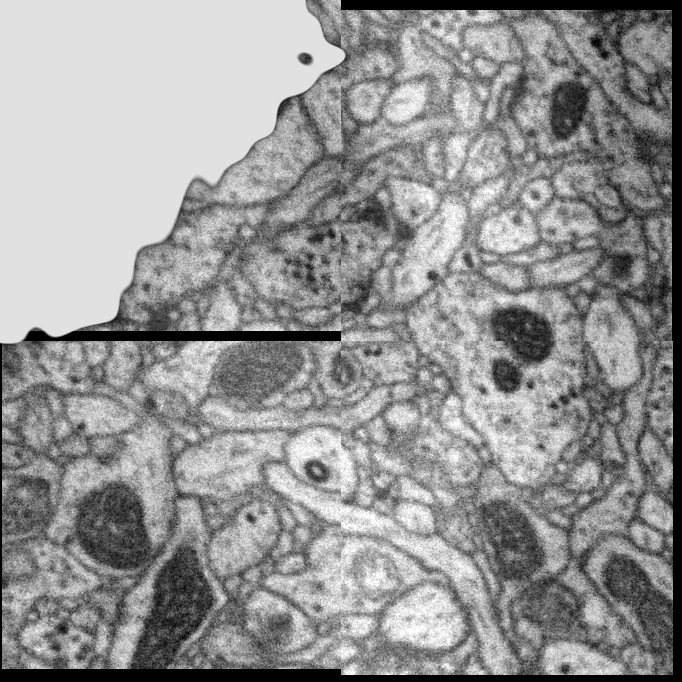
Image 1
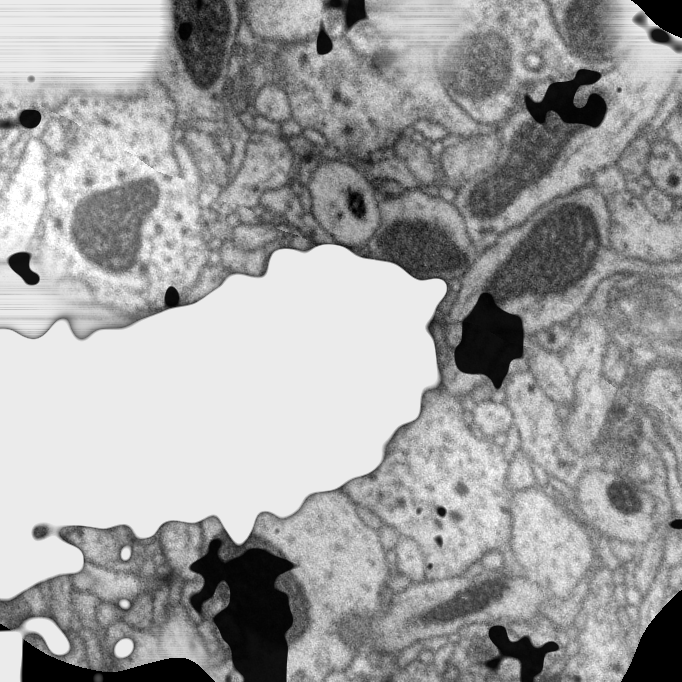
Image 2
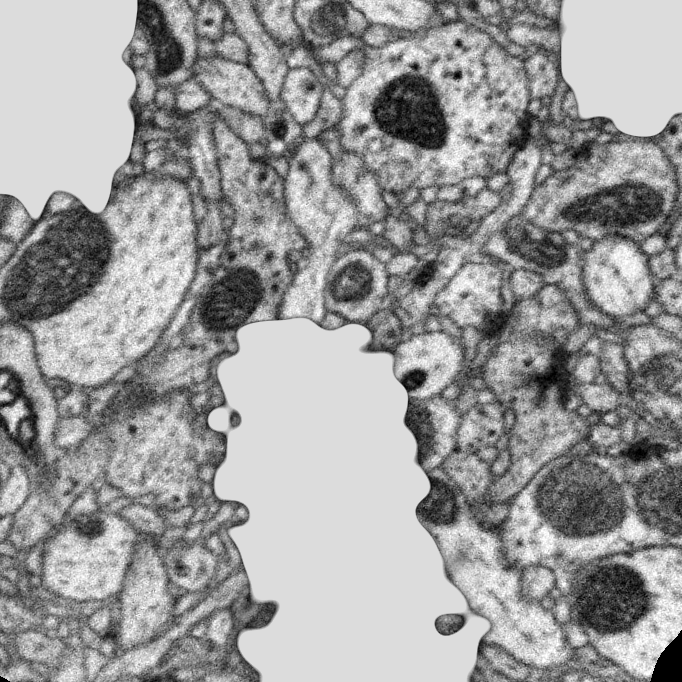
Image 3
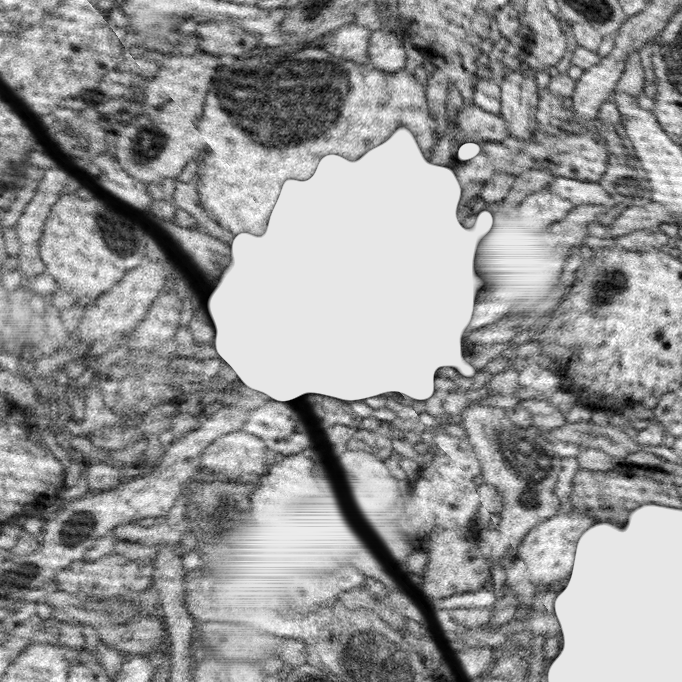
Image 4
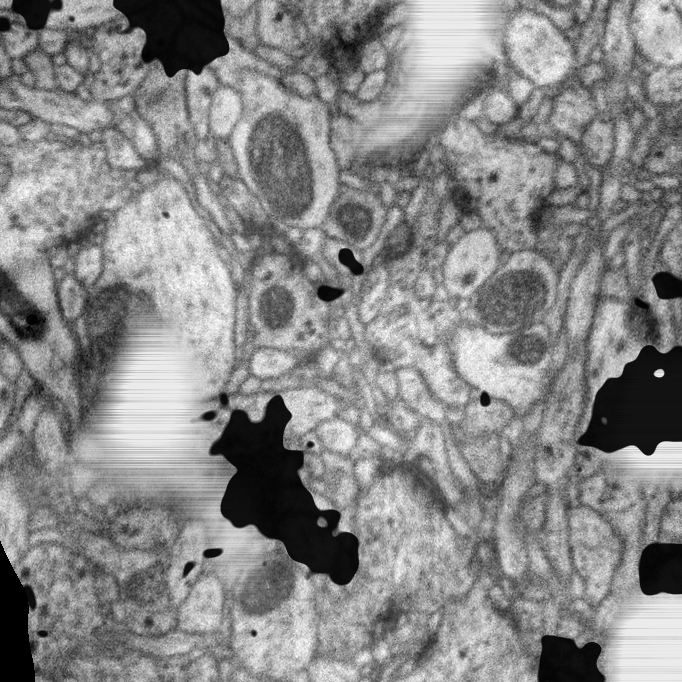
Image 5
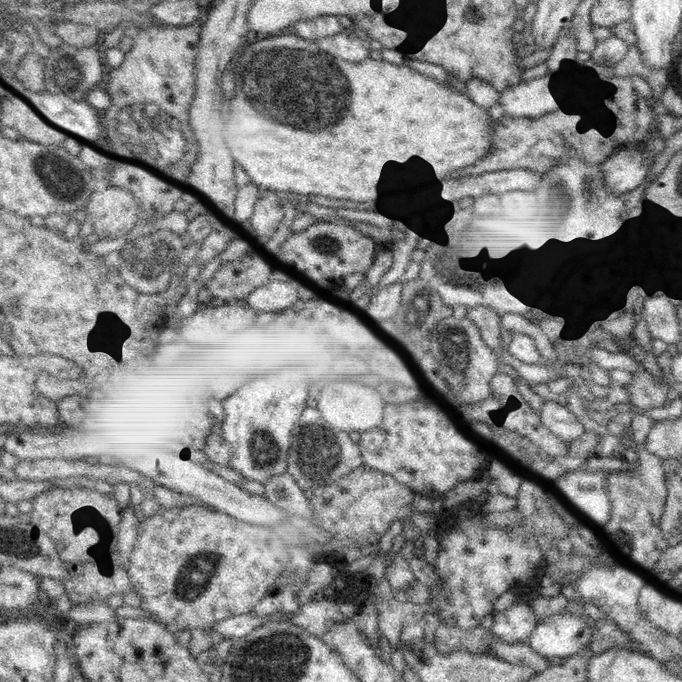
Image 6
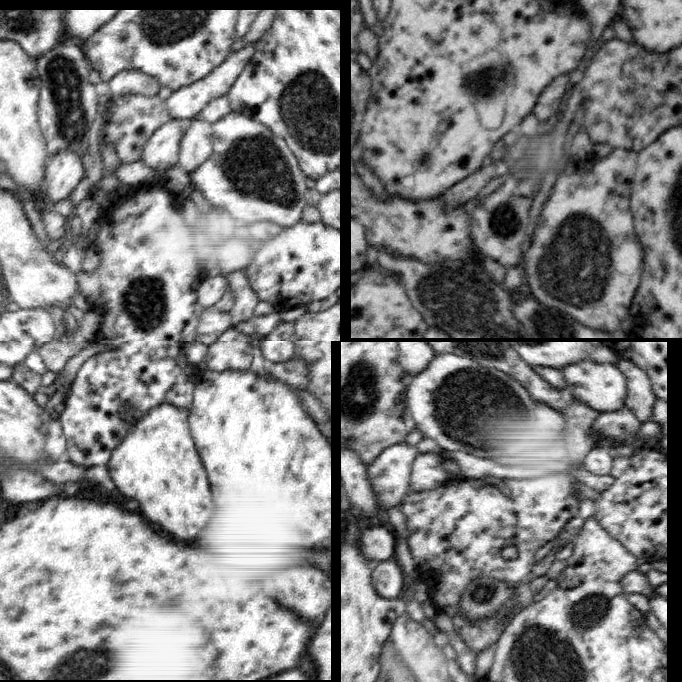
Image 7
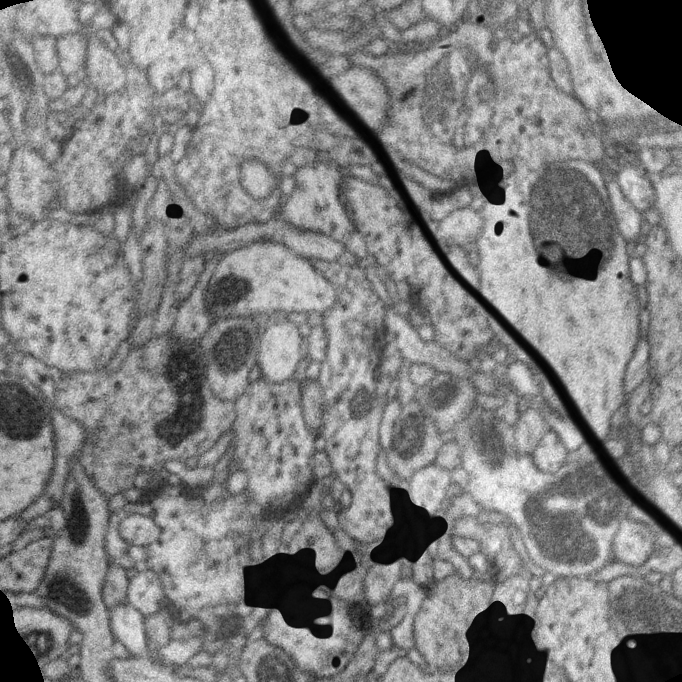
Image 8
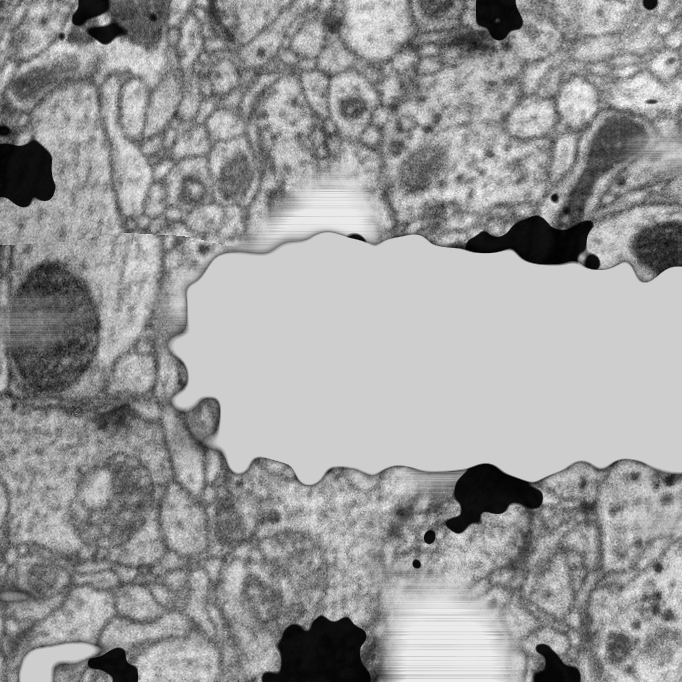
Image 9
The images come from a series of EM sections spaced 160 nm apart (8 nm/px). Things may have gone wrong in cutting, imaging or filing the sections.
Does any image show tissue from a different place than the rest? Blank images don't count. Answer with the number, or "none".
7

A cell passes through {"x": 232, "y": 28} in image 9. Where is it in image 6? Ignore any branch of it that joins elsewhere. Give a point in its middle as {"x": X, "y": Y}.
{"x": 645, "y": 392}

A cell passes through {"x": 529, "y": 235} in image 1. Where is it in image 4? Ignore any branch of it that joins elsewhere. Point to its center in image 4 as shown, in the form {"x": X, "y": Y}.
{"x": 541, "y": 212}

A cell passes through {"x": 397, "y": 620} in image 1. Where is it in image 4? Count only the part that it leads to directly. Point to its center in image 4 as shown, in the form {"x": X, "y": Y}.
{"x": 557, "y": 551}

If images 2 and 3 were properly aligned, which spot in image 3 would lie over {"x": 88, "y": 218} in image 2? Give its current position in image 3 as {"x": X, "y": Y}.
{"x": 413, "y": 89}

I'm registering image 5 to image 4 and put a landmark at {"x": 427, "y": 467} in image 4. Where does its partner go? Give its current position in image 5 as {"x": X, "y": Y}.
{"x": 454, "y": 194}

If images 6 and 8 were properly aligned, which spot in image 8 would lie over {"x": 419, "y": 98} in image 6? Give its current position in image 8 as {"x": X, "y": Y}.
{"x": 604, "y": 324}

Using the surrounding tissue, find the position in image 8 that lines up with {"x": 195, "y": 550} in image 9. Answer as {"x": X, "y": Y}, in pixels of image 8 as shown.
{"x": 354, "y": 78}

